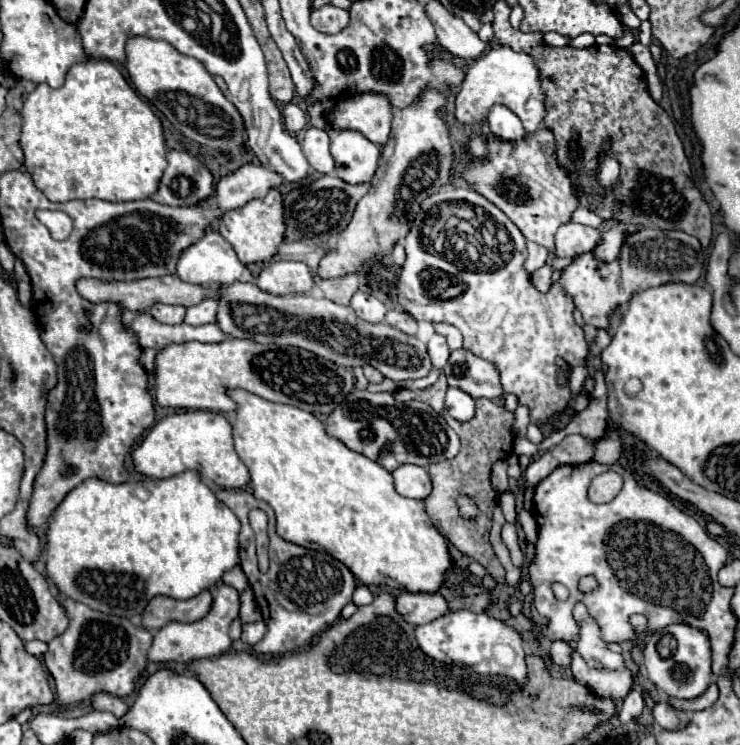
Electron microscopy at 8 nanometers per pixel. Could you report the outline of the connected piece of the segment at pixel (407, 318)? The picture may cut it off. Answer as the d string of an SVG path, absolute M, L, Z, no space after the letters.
M388 311L386 315L386 323L396 327L398 331L406 333L406 335L416 335L416 319L408 313L398 313L398 311Z

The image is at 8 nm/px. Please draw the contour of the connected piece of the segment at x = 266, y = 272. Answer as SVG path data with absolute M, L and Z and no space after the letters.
M276 261L264 267L256 279L256 285L272 295L306 293L314 279L308 265L300 261Z

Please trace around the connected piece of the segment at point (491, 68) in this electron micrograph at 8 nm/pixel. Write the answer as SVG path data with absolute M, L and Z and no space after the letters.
M494 47L486 55L474 59L466 67L462 87L456 95L456 119L462 125L482 125L488 119L488 111L494 105L504 105L516 113L526 129L526 133L538 131L544 117L544 93L540 89L538 71L534 59L526 53L514 53L510 47Z

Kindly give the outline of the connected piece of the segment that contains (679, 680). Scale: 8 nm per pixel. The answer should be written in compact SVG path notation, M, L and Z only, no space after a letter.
M672 623L648 637L648 643L644 647L644 665L648 669L648 679L668 697L696 699L712 683L710 655L710 639L708 635L704 635L704 631L688 627L684 623Z

